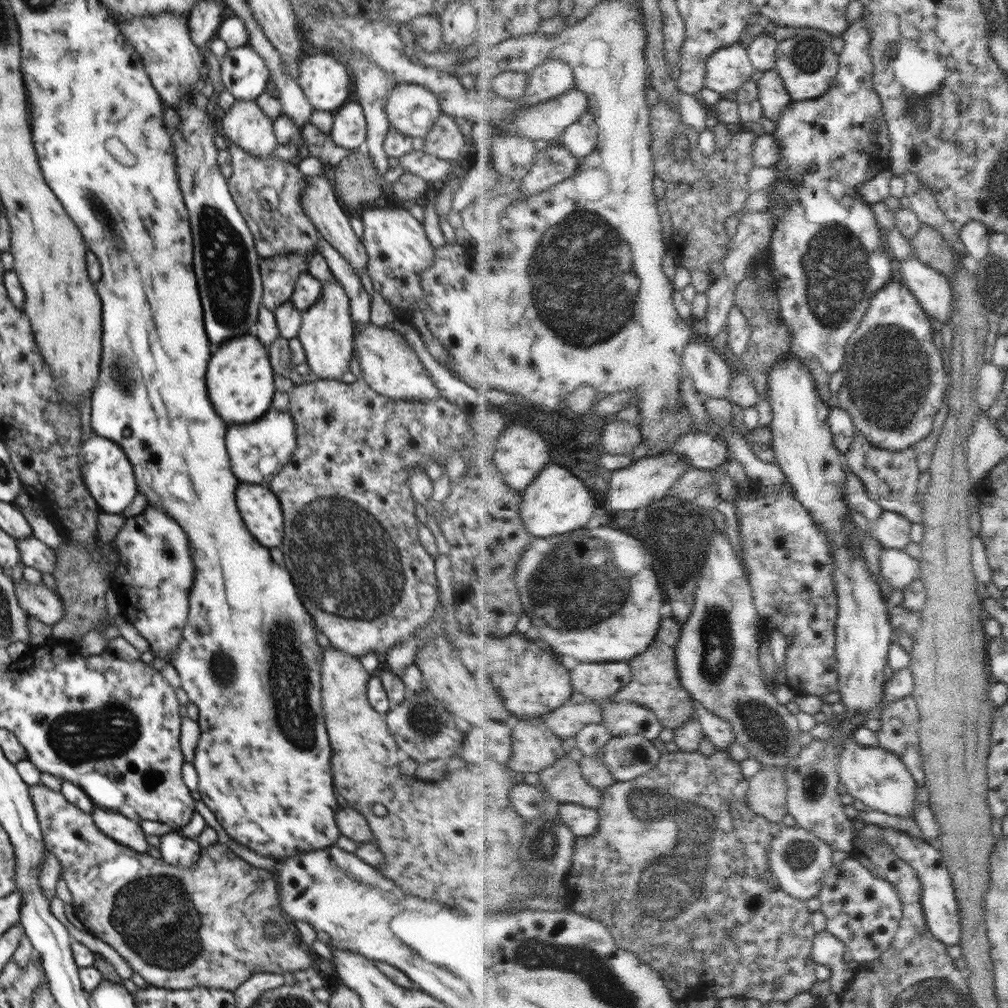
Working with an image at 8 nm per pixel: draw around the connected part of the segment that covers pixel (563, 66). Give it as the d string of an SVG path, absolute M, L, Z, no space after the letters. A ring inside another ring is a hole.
M549 59L531 73L527 102L529 106L539 105L565 95L577 86L577 76L570 63L564 59Z

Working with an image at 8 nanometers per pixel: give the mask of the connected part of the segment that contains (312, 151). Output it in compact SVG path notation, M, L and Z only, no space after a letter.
M307 122L307 125L303 128L301 136L304 140L305 155L319 158L328 170L350 153L349 149L336 146L329 133L318 130L310 122Z

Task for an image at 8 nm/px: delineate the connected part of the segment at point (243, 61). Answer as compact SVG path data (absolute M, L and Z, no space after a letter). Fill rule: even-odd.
M248 44L228 50L220 62L222 84L235 100L257 100L265 92L270 71Z

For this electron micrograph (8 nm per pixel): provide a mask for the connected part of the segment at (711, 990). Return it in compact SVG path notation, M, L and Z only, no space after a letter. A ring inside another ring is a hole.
M717 748L710 757L706 757L698 751L668 752L661 758L659 766L648 771L645 775L631 781L618 781L610 788L605 789L603 803L599 808L601 814L599 831L592 836L577 837L574 865L569 878L570 890L576 892L577 899L583 903L579 906L580 913L604 921L610 926L614 938L622 948L638 953L642 956L642 960L646 960L647 963L658 969L658 972L662 972L678 1002L689 1003L707 998L719 1000L731 996L745 1000L757 998L764 1001L764 1004L770 1004L770 1001L774 1000L792 1002L798 994L811 991L819 981L817 973L819 964L814 956L818 933L812 924L812 910L806 900L790 895L780 885L780 880L770 863L773 840L777 834L778 826L772 822L770 817L758 814L750 808L750 789L751 779L744 776L743 763L733 758L729 748L726 750Z

